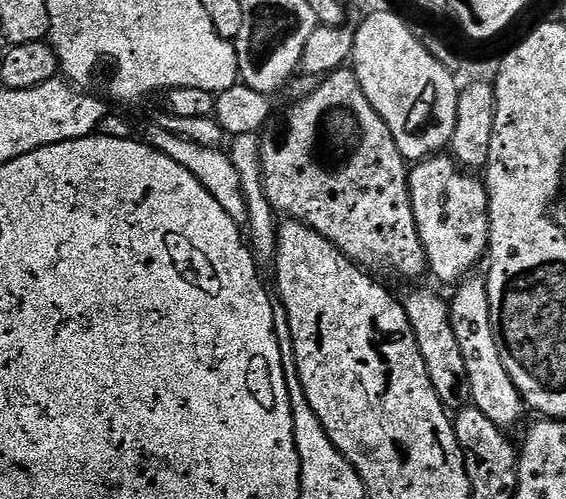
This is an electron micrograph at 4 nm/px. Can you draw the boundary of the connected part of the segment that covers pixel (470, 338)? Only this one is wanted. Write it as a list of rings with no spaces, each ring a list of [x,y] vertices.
[[[479,275],[472,276],[462,282],[454,293],[455,298],[449,301],[451,322],[453,335],[457,335],[457,347],[461,347],[461,355],[465,358],[471,405],[488,416],[498,429],[511,431],[525,414],[525,406],[523,396],[517,391],[513,379],[509,379],[509,371],[505,371],[505,363],[501,360],[501,347],[497,347],[497,335],[493,331],[493,319],[489,311],[486,280]]]

